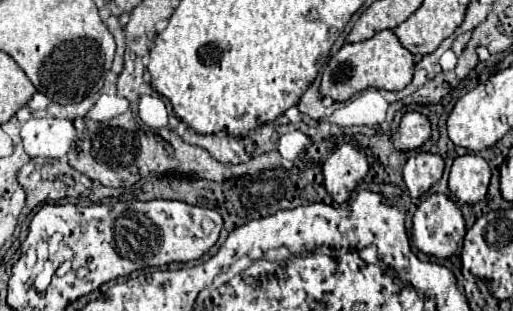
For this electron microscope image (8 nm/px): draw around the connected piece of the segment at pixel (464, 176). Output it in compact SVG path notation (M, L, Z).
M477 154L459 156L449 174L449 190L463 204L475 204L485 198L492 177L487 162Z

